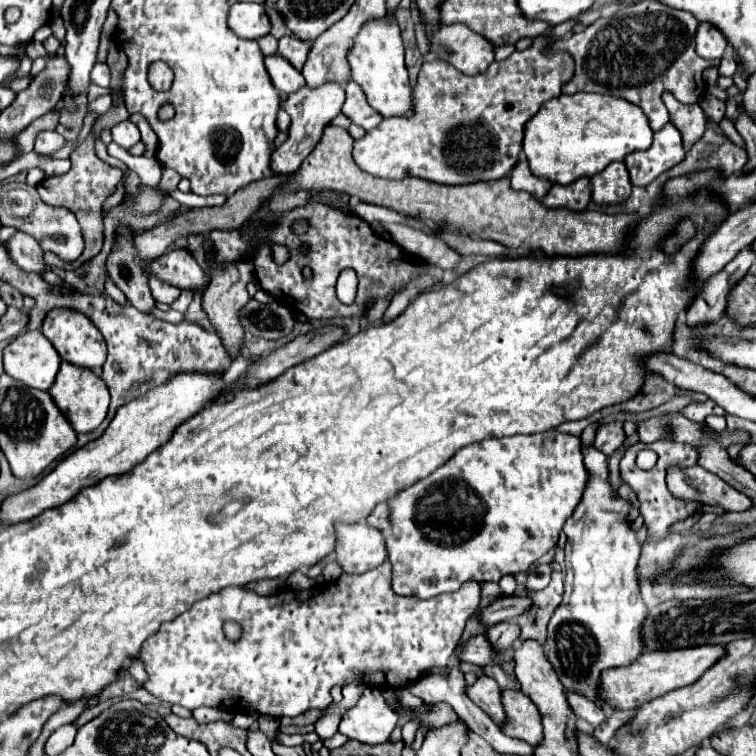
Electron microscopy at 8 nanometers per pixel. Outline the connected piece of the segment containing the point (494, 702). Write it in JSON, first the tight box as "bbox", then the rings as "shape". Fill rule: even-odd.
{"bbox":[465,677,507,725],"shape":[[[479,677],[465,691],[467,691],[469,699],[475,705],[479,705],[495,721],[495,725],[503,725],[503,719],[507,721],[507,717],[503,713],[503,703],[501,703],[501,689],[497,687],[495,679]]]}

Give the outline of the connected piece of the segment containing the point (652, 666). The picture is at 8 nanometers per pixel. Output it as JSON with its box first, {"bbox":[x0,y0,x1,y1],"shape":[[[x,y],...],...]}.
{"bbox":[601,645,727,709],"shape":[[[699,645],[671,651],[645,651],[633,665],[607,669],[601,675],[601,699],[615,709],[637,709],[641,703],[699,681],[699,677],[727,653],[725,645]]]}

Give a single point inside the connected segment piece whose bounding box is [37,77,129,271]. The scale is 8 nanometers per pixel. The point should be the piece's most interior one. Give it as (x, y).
(90, 181)

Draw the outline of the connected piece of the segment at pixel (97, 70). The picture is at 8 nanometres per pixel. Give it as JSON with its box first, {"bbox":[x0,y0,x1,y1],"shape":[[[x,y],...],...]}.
{"bbox":[90,62,111,88],"shape":[[[96,62],[90,73],[90,81],[100,87],[109,88],[111,73],[108,65]]]}

